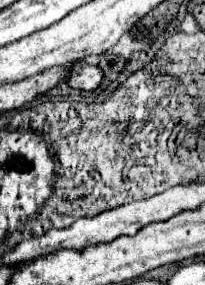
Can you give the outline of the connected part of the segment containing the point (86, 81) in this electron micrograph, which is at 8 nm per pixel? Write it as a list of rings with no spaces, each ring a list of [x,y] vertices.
[[[76,61],[70,65],[70,75],[66,79],[66,83],[74,89],[84,89],[84,91],[90,91],[90,89],[96,89],[102,81],[102,71],[100,67],[92,67],[88,65],[86,61]]]

